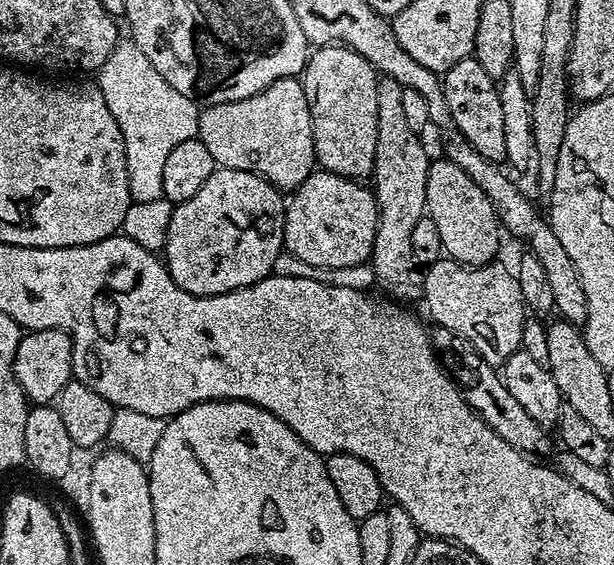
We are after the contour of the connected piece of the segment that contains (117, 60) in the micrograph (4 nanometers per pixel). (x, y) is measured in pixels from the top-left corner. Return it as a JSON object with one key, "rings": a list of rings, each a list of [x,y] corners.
{"rings":[[[131,41],[117,42],[110,57],[106,57],[106,61],[100,66],[98,86],[102,97],[106,97],[106,106],[110,108],[110,113],[114,113],[114,121],[118,121],[118,129],[122,129],[132,202],[158,201],[164,198],[162,172],[174,145],[182,145],[182,141],[190,141],[199,136],[201,108],[197,100],[178,93],[178,89],[174,89],[174,85],[170,85],[170,81],[166,81],[166,77],[162,77],[162,73],[154,69],[154,65],[150,65],[150,57],[146,57],[140,46]]]}

